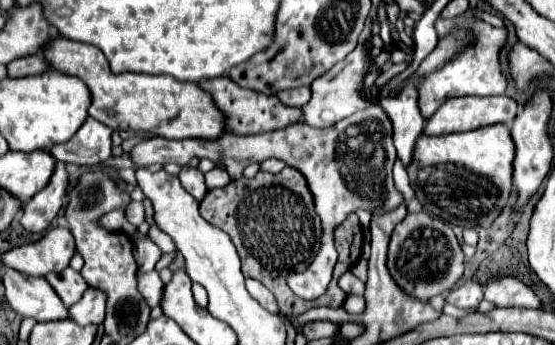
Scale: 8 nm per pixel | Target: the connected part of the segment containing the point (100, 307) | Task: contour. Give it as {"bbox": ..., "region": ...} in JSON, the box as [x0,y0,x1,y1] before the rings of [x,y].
{"bbox":[69,288,105,326],"region":[[[89,288],[83,298],[73,304],[73,308],[69,310],[71,320],[75,320],[81,326],[89,326],[89,324],[103,324],[105,318],[105,296],[103,292],[97,292],[95,288]]]}

